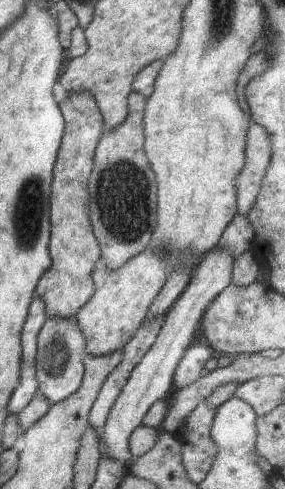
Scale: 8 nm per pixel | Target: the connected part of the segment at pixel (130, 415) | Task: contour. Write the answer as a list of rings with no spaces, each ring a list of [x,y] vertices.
[[[213,247],[199,260],[193,274],[188,280],[187,286],[181,296],[175,300],[173,306],[166,312],[161,328],[155,342],[145,353],[145,356],[133,368],[123,390],[119,393],[113,408],[110,410],[104,432],[102,433],[101,453],[113,457],[116,461],[129,462],[129,435],[143,420],[151,405],[157,400],[163,399],[173,384],[173,375],[184,352],[187,350],[195,330],[200,328],[199,322],[209,308],[210,302],[226,287],[229,286],[232,277],[234,256],[227,249]]]

